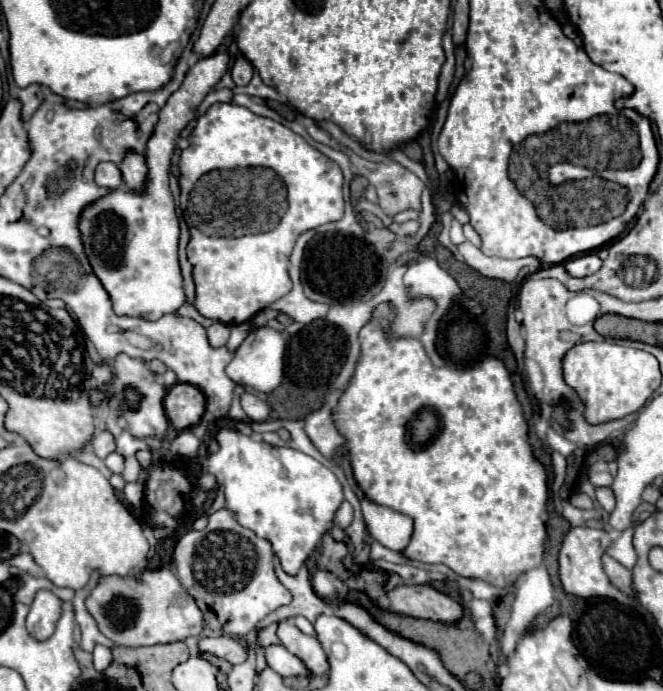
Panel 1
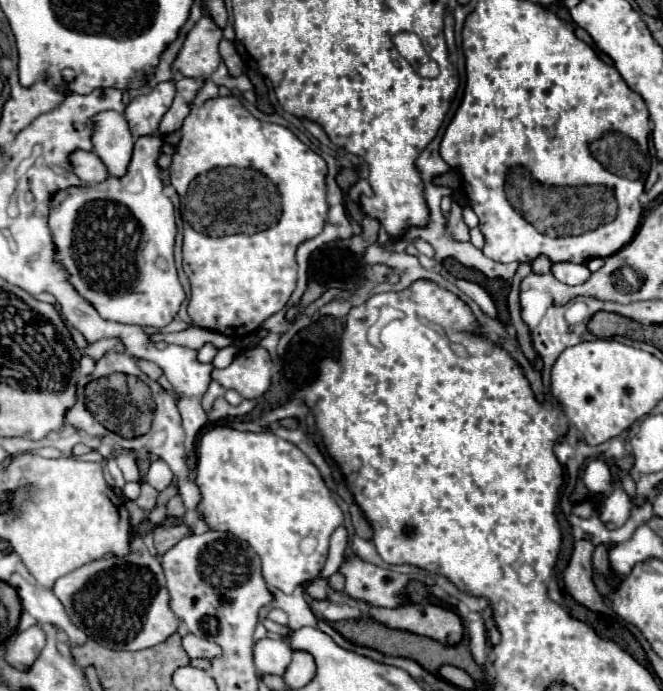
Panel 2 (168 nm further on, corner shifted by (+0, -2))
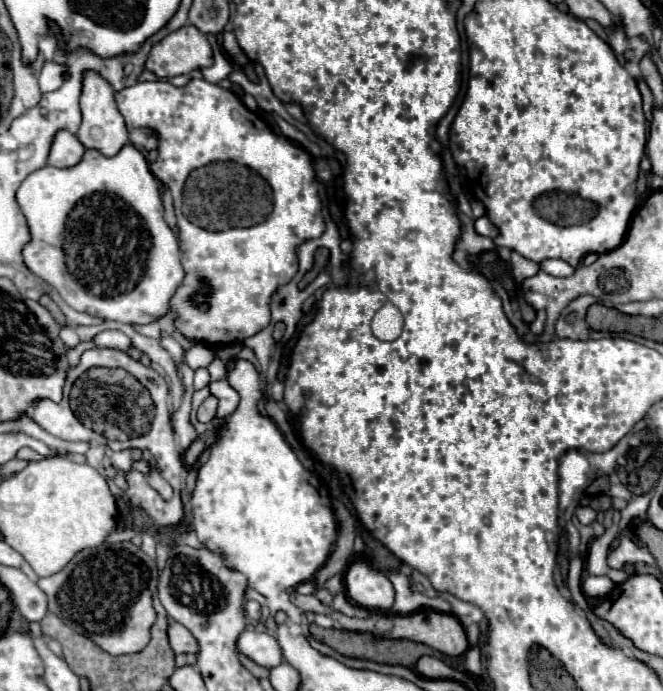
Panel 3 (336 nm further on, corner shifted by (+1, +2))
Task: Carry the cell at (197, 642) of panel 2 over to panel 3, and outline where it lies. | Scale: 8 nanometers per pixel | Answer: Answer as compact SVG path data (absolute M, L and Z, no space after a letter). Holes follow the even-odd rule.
M170 623L168 639L174 653L198 653L198 641L194 641L194 635L184 625Z

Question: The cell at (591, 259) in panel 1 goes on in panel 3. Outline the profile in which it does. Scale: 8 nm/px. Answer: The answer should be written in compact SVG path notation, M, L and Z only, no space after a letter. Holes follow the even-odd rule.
M546 259L542 263L542 269L548 273L548 275L554 275L554 277L570 277L570 273L576 271L576 267L572 267L570 263L562 261L562 259Z

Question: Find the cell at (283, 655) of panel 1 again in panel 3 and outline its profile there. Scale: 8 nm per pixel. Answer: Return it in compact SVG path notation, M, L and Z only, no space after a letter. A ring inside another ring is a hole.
M244 631L238 639L238 651L250 657L254 663L262 667L276 667L282 663L282 651L270 633L260 633L260 631Z

